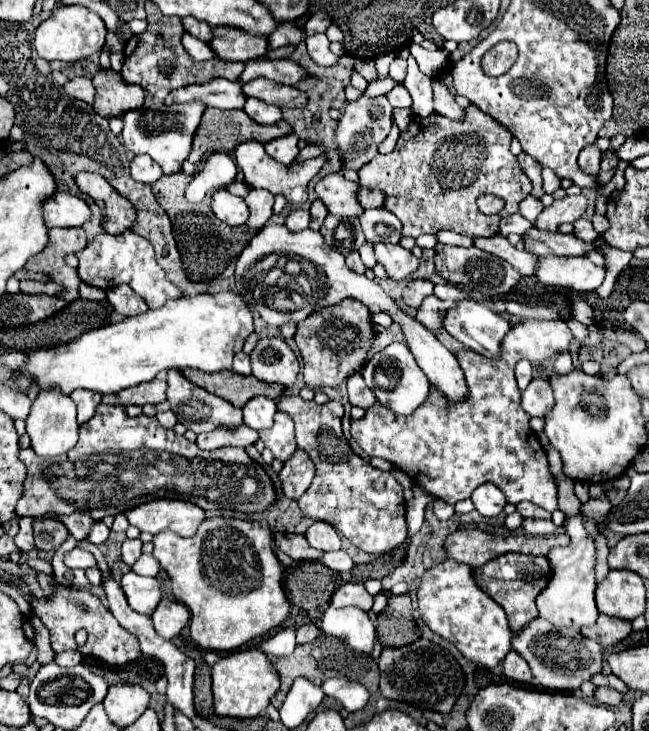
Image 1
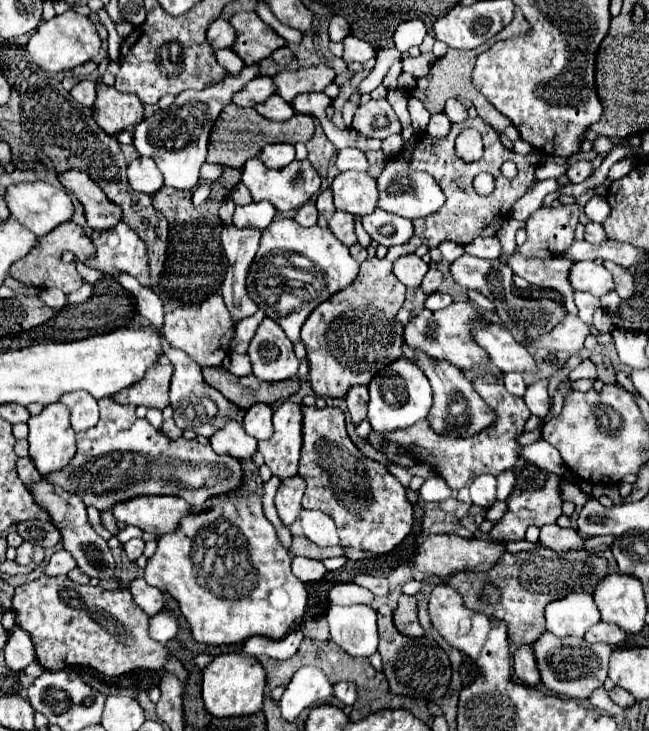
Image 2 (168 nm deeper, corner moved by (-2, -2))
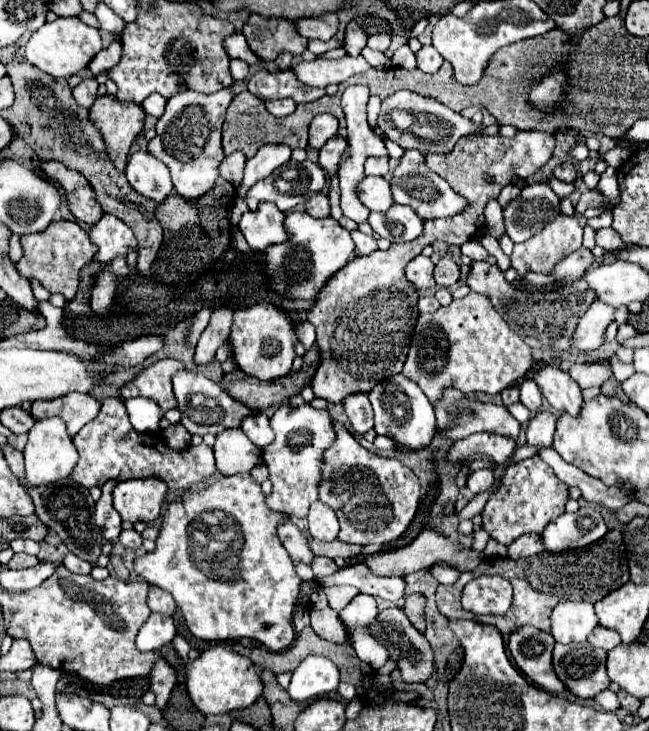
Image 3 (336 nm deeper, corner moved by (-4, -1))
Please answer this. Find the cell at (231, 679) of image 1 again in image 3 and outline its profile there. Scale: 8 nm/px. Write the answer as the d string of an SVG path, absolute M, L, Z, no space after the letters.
M214 645L186 665L186 691L194 707L204 715L220 715L250 707L262 695L262 679L248 657L242 657L230 647Z

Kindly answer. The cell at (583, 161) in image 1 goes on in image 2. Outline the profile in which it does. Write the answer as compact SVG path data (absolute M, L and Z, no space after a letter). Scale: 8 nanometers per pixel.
M578 156L576 160L572 160L572 164L570 164L570 168L568 168L566 174L568 174L568 178L574 184L578 184L578 182L584 182L588 176L592 176L592 172L594 172L592 162L586 156Z

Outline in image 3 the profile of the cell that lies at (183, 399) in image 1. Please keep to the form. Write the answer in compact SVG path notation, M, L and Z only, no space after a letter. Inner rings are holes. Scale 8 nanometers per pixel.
M188 369L178 371L178 375L174 375L172 383L174 383L176 399L178 399L178 409L182 413L182 421L180 423L192 435L206 435L206 433L218 435L218 433L222 433L226 429L238 429L240 421L242 421L242 413L244 413L244 417L254 413L250 407L246 407L238 399L230 397L224 391L222 385L210 381L200 371L188 371ZM208 399L212 399L212 401L208 401Z

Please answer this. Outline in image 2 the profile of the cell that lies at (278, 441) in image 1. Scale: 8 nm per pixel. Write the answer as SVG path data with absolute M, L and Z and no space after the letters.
M284 402L274 412L274 434L268 440L258 444L266 464L270 466L272 474L280 476L280 480L294 476L298 472L300 460L300 404Z

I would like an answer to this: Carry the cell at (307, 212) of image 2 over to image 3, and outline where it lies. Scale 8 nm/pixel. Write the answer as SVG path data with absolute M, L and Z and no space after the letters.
M316 193L314 197L310 197L308 203L306 203L306 211L308 211L312 217L316 217L316 219L328 217L328 215L330 215L330 201L328 201L328 195Z

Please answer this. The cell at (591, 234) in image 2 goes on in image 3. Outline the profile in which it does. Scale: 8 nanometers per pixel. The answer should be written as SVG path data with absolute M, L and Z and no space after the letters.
M600 229L596 231L596 245L600 245L606 253L614 253L626 247L626 243L620 239L620 235L614 229Z

